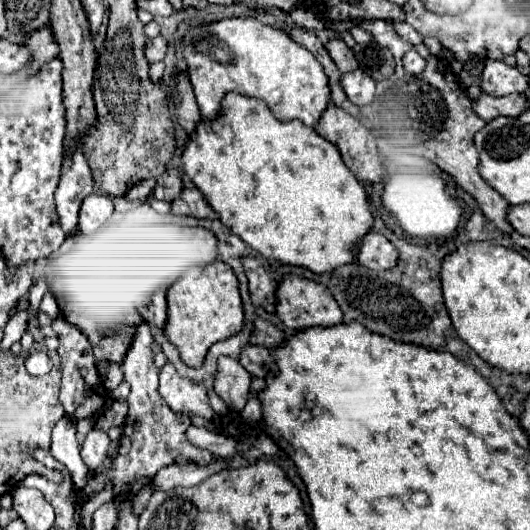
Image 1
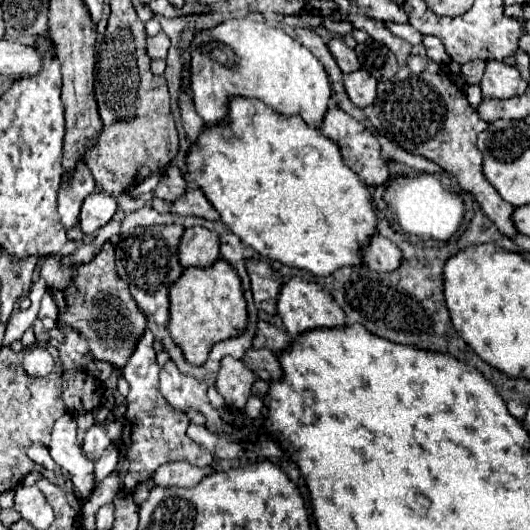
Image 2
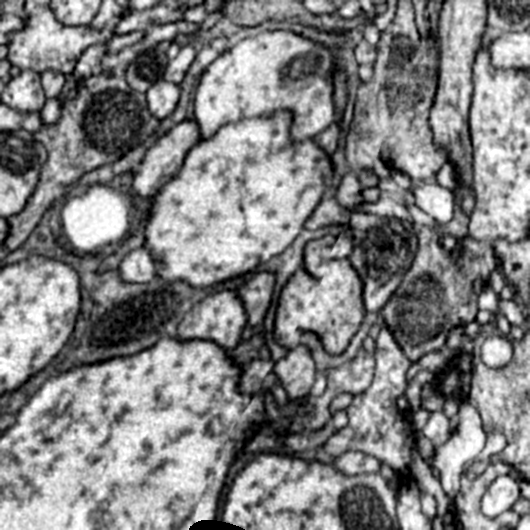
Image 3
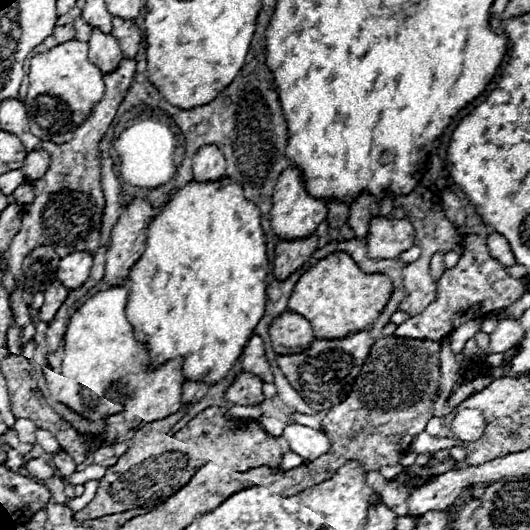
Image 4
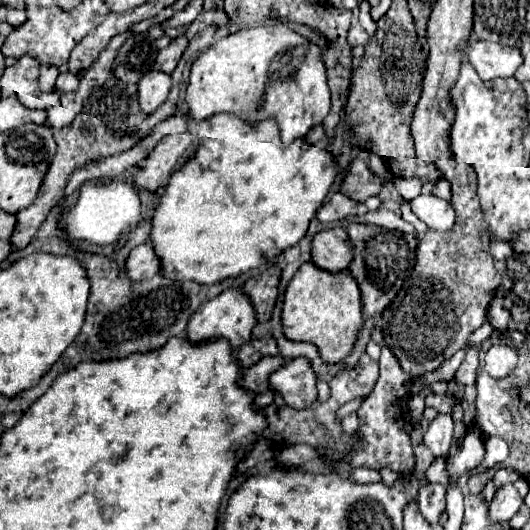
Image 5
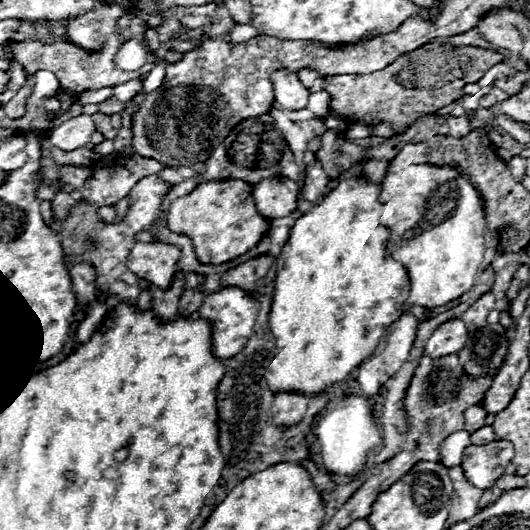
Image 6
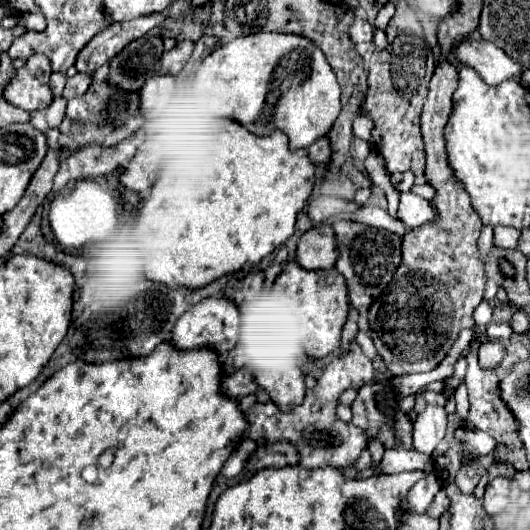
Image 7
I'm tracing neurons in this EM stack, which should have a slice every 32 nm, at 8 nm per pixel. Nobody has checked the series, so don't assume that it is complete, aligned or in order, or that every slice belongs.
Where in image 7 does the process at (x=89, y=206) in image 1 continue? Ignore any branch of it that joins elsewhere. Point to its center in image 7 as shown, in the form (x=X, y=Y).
(x=415, y=212)

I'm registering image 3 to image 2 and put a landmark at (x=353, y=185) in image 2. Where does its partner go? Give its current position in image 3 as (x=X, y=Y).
(x=172, y=195)

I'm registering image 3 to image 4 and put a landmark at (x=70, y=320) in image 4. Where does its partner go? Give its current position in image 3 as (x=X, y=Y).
(x=203, y=72)

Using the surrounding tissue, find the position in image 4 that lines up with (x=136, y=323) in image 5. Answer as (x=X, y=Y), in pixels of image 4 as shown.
(x=258, y=124)

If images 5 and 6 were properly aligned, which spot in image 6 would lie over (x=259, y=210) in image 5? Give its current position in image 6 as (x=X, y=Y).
(x=331, y=256)

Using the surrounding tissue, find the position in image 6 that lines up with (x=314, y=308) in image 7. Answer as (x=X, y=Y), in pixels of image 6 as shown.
(x=219, y=217)

